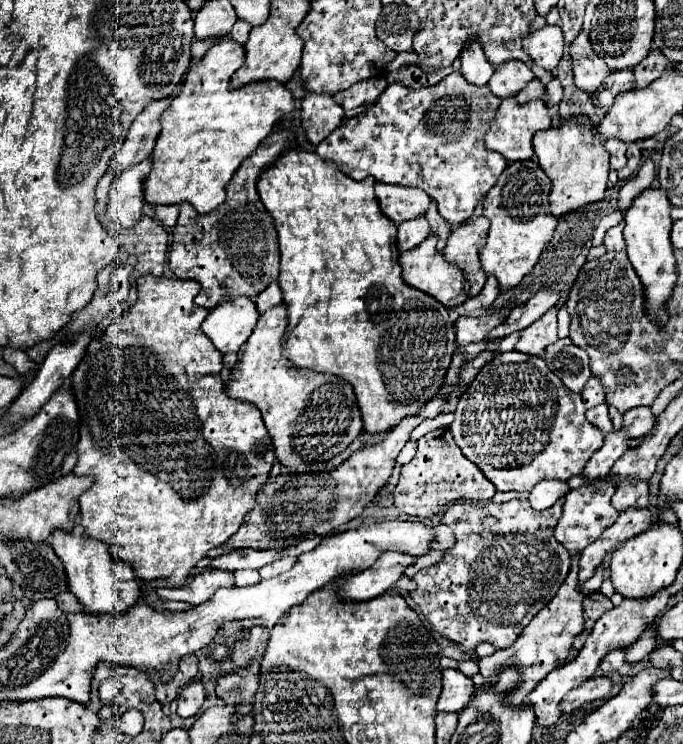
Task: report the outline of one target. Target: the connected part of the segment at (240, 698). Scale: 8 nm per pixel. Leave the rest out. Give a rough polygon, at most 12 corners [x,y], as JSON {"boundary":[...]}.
{"boundary":[[259,660],[219,678],[225,704],[251,702],[259,684]]}

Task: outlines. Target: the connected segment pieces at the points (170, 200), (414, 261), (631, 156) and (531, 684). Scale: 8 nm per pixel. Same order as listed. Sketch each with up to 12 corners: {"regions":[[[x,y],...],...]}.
{"regions":[[[223,38],[161,116],[145,202],[199,214],[295,110]],[[431,232],[401,252],[403,280],[443,306],[459,306],[469,282]],[[635,142],[627,144],[627,166],[619,178],[633,176],[641,164],[641,150]],[[579,556],[511,648],[479,658],[485,682],[523,670],[525,696],[563,666],[583,630]]]}

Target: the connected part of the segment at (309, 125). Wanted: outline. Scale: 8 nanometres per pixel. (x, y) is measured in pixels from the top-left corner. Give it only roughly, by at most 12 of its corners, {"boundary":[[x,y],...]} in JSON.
{"boundary":[[305,92],[301,124],[319,144],[345,118],[333,94]]}

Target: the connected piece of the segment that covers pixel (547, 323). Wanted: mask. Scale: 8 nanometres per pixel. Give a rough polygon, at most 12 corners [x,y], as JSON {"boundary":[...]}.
{"boundary":[[557,308],[525,328],[515,350],[543,356],[557,342]]}

